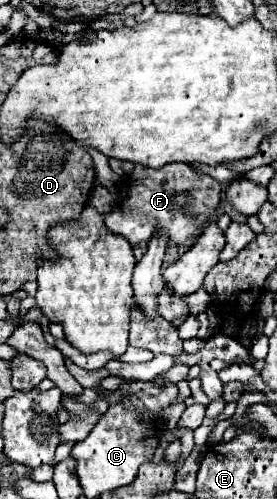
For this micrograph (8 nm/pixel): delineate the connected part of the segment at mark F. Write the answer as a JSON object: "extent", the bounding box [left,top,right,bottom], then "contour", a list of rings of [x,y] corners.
{"extent":[105,163,221,245],"contour":[[[171,163],[159,171],[135,165],[131,173],[131,195],[113,213],[105,215],[105,225],[133,245],[149,241],[153,233],[163,227],[169,231],[171,241],[181,245],[213,219],[219,203],[221,185],[209,175],[189,169],[187,163]]]}

